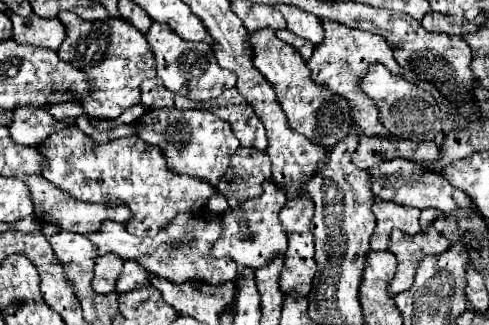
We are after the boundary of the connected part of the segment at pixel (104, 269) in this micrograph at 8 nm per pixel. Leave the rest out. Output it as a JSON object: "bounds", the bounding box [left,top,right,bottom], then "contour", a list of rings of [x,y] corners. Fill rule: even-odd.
{"bounds":[92,254,124,294],"contour":[[[116,254],[100,256],[96,260],[96,274],[92,280],[92,288],[100,294],[114,292],[114,284],[116,284],[116,278],[120,276],[122,266],[124,266],[124,260],[120,260],[120,256]]]}

